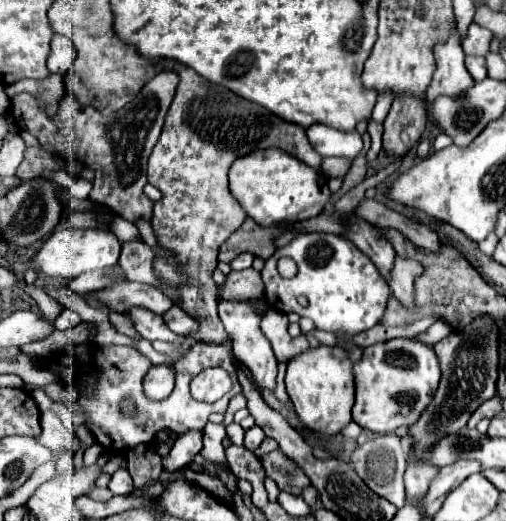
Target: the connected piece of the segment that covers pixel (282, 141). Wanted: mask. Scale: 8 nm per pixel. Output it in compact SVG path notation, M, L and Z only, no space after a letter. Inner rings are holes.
M174 62L174 64L176 64L176 68L180 68L180 84L176 88L176 96L168 110L168 116L166 116L166 122L162 128L162 136L160 136L158 144L154 146L152 156L148 160L148 182L164 194L164 198L154 204L154 228L158 230L158 242L164 248L174 250L178 254L176 260L188 262L184 268L184 272L188 274L188 280L182 282L178 278L178 270L174 268L174 262L168 262L168 260L156 258L154 270L162 282L170 282L172 286L176 286L176 290L180 292L182 310L190 312L192 318L198 318L198 322L202 322L202 330L192 336L198 340L208 340L208 342L220 344L228 338L228 334L226 334L226 330L222 330L222 322L218 318L218 310L216 310L218 286L212 282L210 274L216 268L216 262L218 262L216 254L218 254L220 244L226 242L226 238L232 232L236 232L242 226L242 222L246 220L244 208L238 204L238 200L230 194L230 188L228 188L228 170L230 170L232 162L254 150L280 148L280 150L288 152L290 156L298 156L298 158L300 158L300 152L304 150L304 164L314 168L318 172L318 176L324 176L322 158L318 158L314 148L308 144L306 130L304 130L304 146L302 146L302 126L294 126L292 122L286 122L286 120L278 118L276 114L270 114L266 108L262 108L254 102L246 102L244 98L230 94L230 90L226 90L218 84L206 82L202 76L198 76L188 66L180 66L178 62Z

